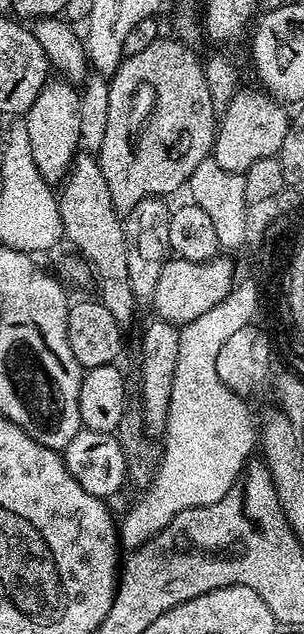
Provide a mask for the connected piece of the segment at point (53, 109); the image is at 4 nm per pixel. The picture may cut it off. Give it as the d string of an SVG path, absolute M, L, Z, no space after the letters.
M48 80L43 84L42 91L36 96L30 110L24 114L24 120L28 124L28 140L32 140L32 156L36 159L36 168L40 168L40 176L51 184L58 184L69 174L75 158L80 153L80 108L79 108L79 87L73 82L65 80Z

